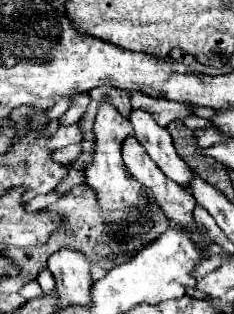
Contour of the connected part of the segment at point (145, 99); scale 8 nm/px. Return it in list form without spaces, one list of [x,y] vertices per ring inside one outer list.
[[[128,91],[128,95],[130,95],[130,101],[132,101],[132,109],[142,109],[142,111],[150,113],[160,127],[166,127],[168,123],[172,123],[176,119],[192,115],[188,111],[190,105],[186,105],[186,103],[176,103],[176,101],[168,101],[168,99],[148,97],[148,95],[138,93],[138,91]]]

